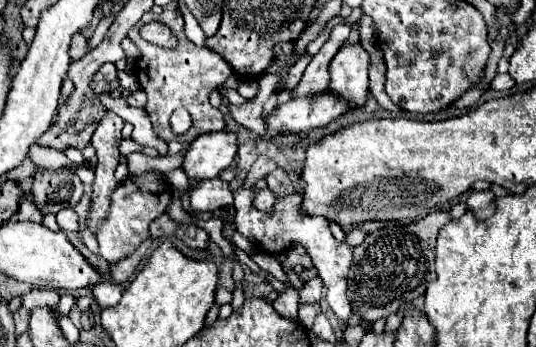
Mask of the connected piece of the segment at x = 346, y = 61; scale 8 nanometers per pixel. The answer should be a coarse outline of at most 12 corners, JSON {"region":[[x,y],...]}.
{"region":[[361,44],[339,48],[329,64],[329,92],[363,106],[369,54]]}

